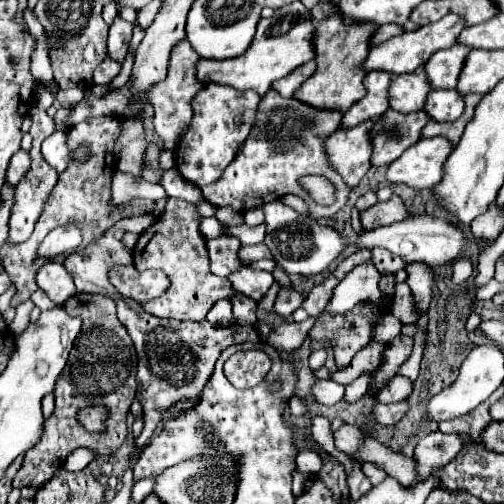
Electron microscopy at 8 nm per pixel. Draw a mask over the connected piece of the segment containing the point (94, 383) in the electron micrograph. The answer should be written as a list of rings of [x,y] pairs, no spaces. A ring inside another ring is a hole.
[[[74,295],[64,307],[68,315],[82,317],[84,325],[74,341],[74,351],[70,353],[68,365],[64,367],[60,379],[56,381],[56,409],[48,421],[44,421],[44,433],[40,441],[24,455],[24,463],[14,477],[14,487],[34,487],[40,489],[50,481],[54,469],[58,469],[66,457],[78,449],[88,447],[98,455],[112,455],[126,439],[126,415],[136,397],[136,351],[126,333],[126,327],[116,317],[116,305],[110,297],[102,295]],[[86,405],[106,405],[110,417],[106,419],[106,433],[86,433],[78,425],[78,409]]]

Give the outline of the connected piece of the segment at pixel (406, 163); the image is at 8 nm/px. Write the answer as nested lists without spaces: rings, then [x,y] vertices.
[[[442,135],[430,137],[430,139],[422,137],[416,145],[406,149],[402,153],[402,157],[398,157],[390,165],[386,177],[388,177],[390,183],[406,183],[408,187],[412,187],[416,191],[434,189],[434,185],[438,185],[438,181],[442,181],[442,169],[444,169],[444,163],[446,163],[446,159],[450,157],[452,151],[454,151],[454,145],[450,145],[450,141],[446,137],[442,137]]]

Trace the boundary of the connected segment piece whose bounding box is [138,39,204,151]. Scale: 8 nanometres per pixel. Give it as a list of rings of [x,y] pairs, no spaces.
[[[184,39],[180,41],[170,55],[170,65],[168,65],[168,77],[164,81],[160,81],[158,85],[150,87],[150,93],[146,93],[146,101],[142,101],[142,105],[138,105],[138,109],[144,109],[144,105],[152,105],[154,107],[154,127],[158,133],[158,139],[162,141],[164,149],[176,149],[178,141],[184,137],[190,119],[192,119],[192,109],[190,109],[190,101],[194,99],[194,95],[198,95],[200,89],[204,89],[204,83],[198,81],[196,77],[196,65],[198,65],[198,55],[192,49],[192,45]]]

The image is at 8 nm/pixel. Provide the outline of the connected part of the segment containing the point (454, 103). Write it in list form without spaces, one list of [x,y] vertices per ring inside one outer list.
[[[434,89],[426,103],[426,113],[434,121],[456,121],[462,115],[464,97],[458,89]]]

